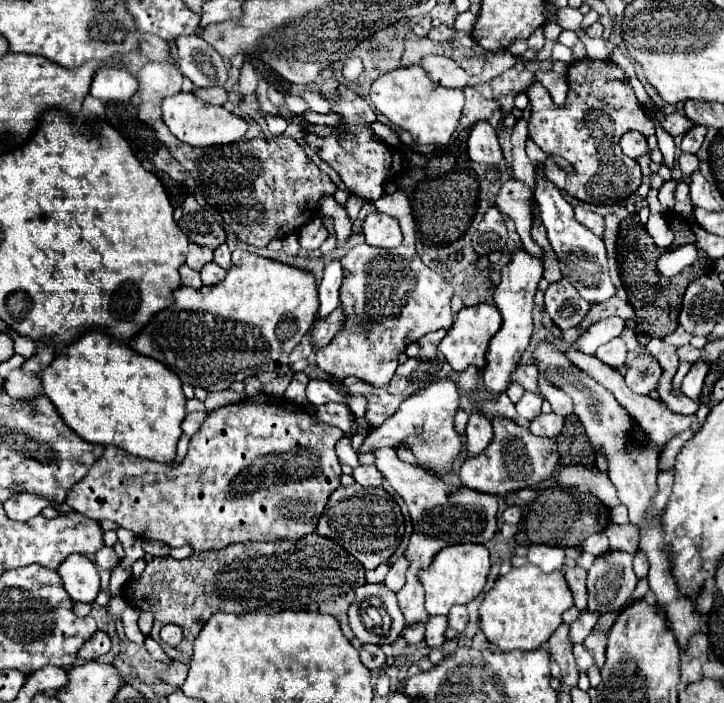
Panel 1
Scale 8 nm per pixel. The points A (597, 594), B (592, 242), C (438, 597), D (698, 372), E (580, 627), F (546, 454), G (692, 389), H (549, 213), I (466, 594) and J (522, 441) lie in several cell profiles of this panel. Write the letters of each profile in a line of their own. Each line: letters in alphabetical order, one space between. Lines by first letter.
A
B H
C I
D G
E
F J

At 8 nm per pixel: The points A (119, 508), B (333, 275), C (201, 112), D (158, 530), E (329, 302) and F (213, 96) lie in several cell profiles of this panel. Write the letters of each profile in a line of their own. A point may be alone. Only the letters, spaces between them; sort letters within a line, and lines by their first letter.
A D
B E
C
F

